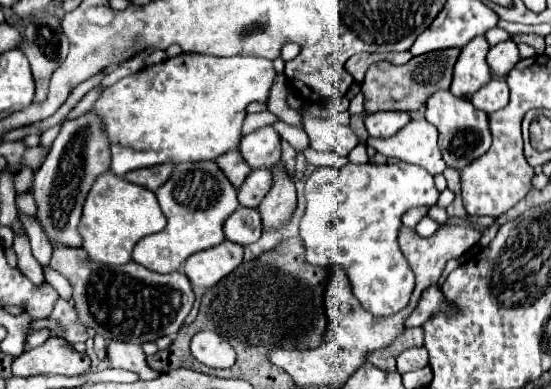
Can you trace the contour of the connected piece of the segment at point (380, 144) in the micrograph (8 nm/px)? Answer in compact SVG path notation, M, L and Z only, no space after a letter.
M411 120L389 140L369 138L369 146L385 156L417 164L433 176L447 168L447 164L441 160L441 150L437 148L437 128L433 128L427 120Z

